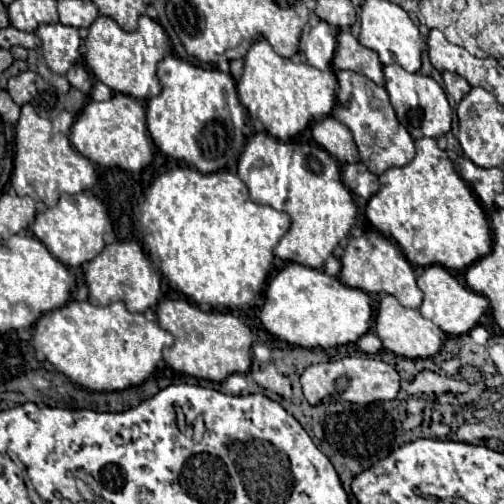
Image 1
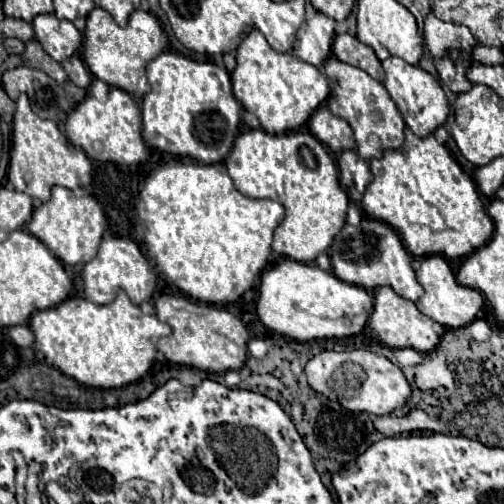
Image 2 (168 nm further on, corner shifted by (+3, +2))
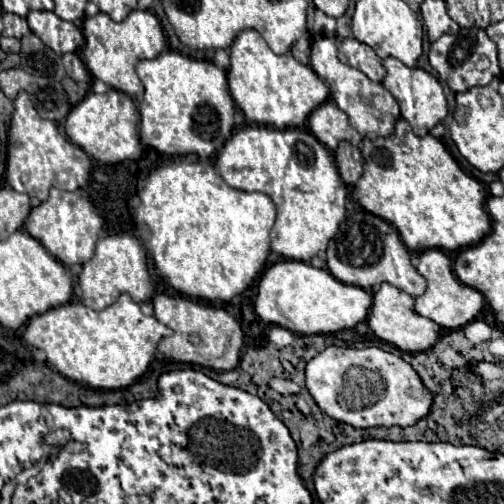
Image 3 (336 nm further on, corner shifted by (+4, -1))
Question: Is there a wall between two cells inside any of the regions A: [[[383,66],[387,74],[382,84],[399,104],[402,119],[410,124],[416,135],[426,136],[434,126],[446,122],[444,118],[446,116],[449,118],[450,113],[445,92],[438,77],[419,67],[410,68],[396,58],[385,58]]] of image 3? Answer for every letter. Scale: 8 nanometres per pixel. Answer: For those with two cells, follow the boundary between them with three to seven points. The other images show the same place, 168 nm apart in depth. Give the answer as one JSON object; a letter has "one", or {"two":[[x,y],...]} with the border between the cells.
{"A":"one"}

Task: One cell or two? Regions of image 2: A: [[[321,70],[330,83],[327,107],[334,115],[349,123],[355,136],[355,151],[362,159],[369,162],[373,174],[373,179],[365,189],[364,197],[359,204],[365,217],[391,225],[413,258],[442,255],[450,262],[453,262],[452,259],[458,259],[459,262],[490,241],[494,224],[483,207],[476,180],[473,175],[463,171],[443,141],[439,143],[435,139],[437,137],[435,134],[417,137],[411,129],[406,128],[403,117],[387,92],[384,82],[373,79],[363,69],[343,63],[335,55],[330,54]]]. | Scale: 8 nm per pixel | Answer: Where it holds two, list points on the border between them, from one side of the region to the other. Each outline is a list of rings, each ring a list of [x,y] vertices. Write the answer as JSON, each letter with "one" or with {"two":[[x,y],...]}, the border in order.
{"A":{"two":[[405,127],[402,143],[398,147],[387,148],[378,157],[368,161]]}}

